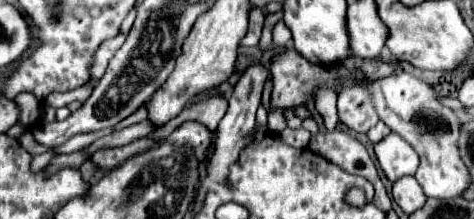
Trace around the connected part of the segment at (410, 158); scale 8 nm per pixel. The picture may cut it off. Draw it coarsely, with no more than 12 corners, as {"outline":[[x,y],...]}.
{"outline":[[395,132],[375,144],[391,182],[413,176],[419,156]]}

